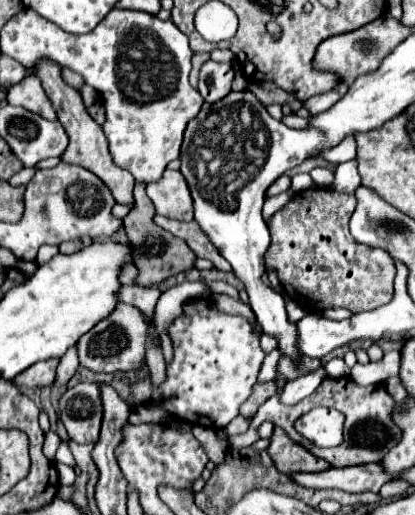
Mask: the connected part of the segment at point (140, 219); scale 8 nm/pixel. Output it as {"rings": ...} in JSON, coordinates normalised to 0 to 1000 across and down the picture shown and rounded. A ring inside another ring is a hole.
{"rings":[[[328,353],[328,361],[323,361],[323,400],[318,400],[313,416],[299,423],[299,443],[304,443],[304,454],[308,454],[308,470],[313,470],[318,485],[323,485],[328,520],[337,524],[333,551],[342,551],[342,555],[386,551],[395,540],[429,536],[434,528],[463,524],[467,520],[467,505],[472,505],[472,493],[453,482],[453,474],[443,466],[414,458],[410,450],[381,443],[366,431],[371,416],[376,416],[371,396],[352,381],[352,357]]]}

